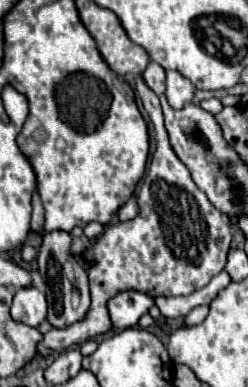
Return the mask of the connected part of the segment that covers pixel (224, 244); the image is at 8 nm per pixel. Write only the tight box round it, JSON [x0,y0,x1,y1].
[39,77,231,355]

